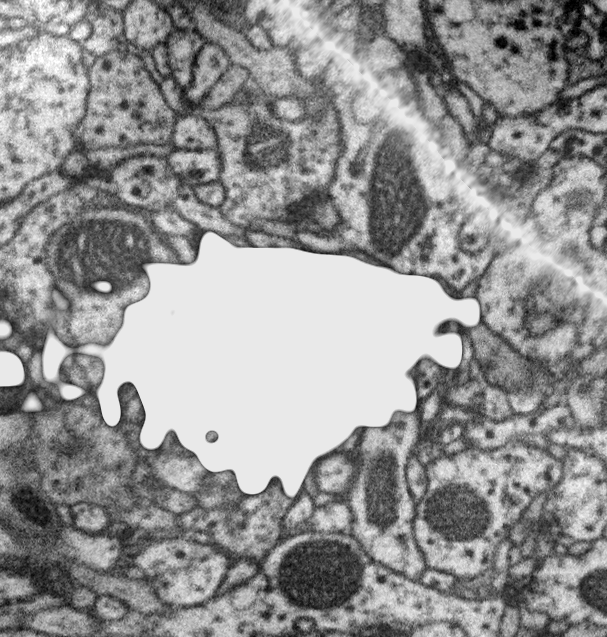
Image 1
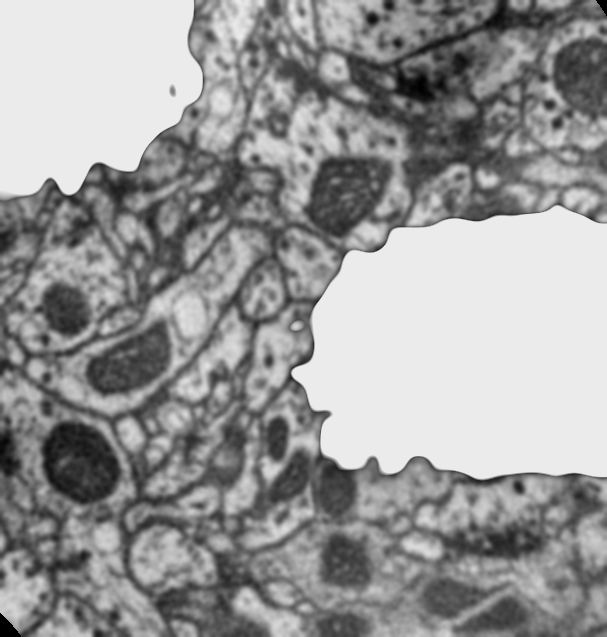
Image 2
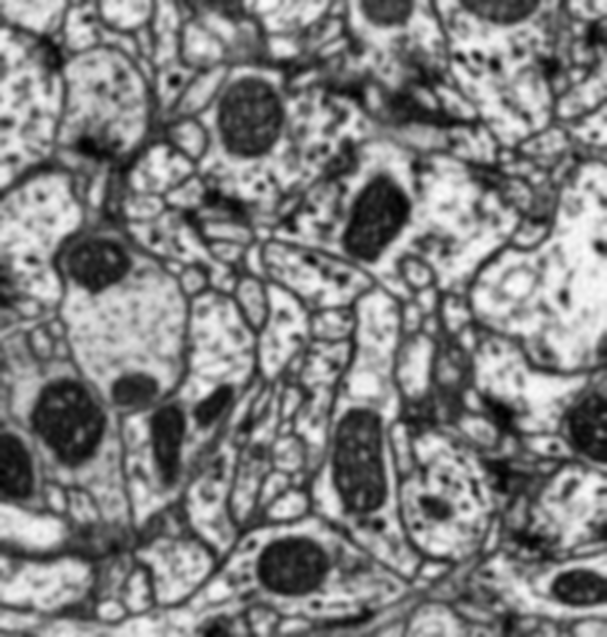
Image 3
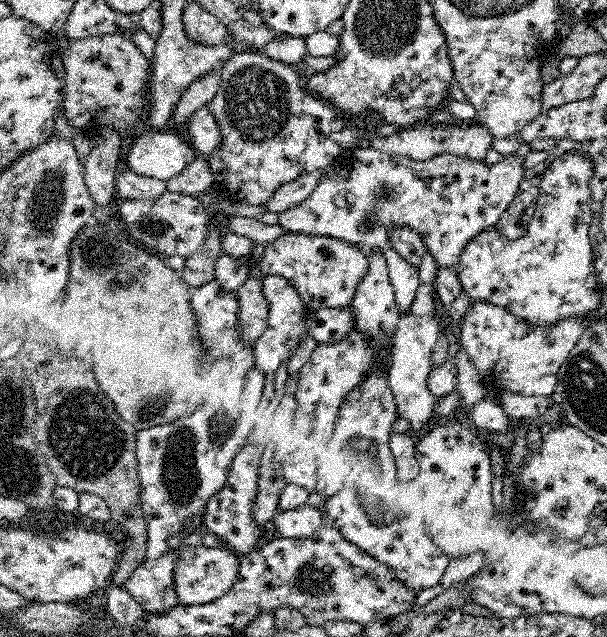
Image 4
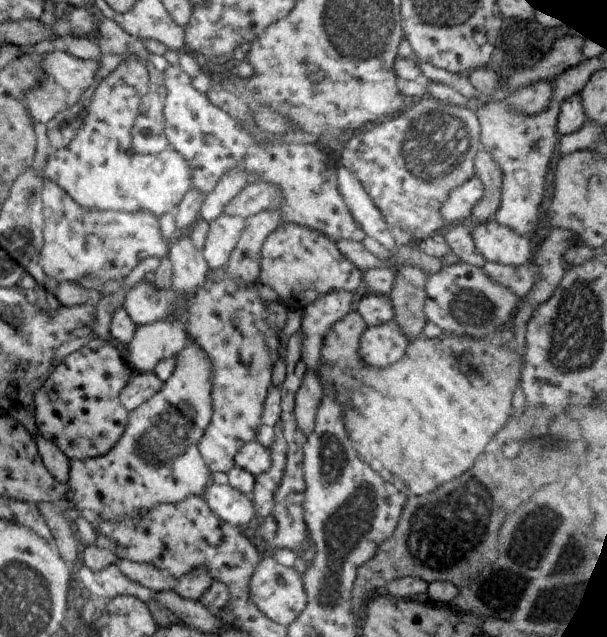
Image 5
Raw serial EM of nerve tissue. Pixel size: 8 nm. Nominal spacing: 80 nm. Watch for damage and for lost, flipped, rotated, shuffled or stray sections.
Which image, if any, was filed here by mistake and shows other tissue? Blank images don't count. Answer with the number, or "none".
none

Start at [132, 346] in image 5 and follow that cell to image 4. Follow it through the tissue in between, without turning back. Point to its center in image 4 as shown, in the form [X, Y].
[411, 363]

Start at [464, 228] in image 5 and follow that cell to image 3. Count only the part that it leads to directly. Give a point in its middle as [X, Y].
[193, 195]

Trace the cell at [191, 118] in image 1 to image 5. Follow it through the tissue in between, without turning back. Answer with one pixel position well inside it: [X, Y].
[459, 200]

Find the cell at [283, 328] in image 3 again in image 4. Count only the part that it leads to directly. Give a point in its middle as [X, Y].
[288, 324]

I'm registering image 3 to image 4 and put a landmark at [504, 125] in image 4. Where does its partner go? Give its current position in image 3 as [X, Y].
[511, 135]

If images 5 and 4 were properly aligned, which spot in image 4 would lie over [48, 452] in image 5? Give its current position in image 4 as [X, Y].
[476, 557]

